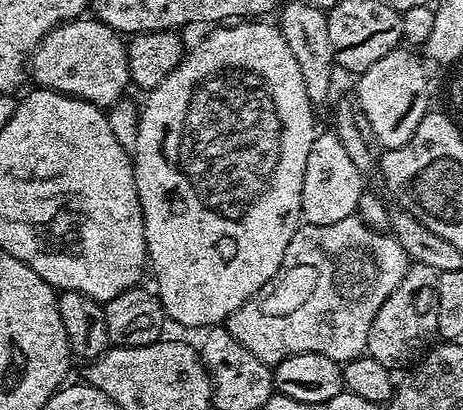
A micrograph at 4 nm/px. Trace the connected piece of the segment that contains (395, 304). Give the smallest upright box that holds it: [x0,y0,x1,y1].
[368,263,439,371]

